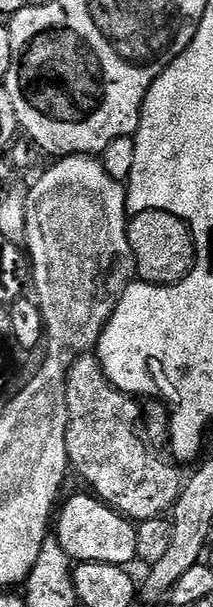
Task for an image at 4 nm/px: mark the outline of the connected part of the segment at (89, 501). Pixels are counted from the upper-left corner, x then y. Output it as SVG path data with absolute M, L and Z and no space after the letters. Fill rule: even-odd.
M93 494L76 495L70 498L59 510L54 529L55 536L69 558L76 563L102 562L111 565L131 566L131 562L137 560L137 533L135 524L126 517L117 513L111 506L104 504L100 498Z

